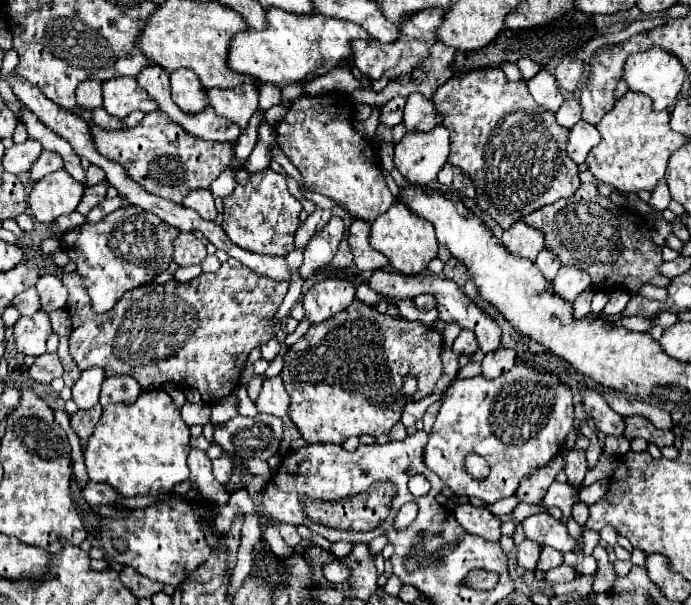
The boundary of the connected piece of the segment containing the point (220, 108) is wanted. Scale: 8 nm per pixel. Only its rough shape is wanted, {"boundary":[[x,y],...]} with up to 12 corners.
{"boundary":[[251,84],[207,90],[215,114],[245,132],[257,110]]}

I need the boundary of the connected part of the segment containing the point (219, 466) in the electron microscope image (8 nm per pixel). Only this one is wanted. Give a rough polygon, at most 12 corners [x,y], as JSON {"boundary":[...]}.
{"boundary":[[213,460],[213,476],[227,484],[233,476],[231,460]]}

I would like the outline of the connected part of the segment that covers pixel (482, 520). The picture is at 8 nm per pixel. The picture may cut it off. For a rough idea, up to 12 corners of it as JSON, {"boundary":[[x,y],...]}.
{"boundary":[[461,504],[455,518],[467,534],[499,540],[501,522],[483,506]]}

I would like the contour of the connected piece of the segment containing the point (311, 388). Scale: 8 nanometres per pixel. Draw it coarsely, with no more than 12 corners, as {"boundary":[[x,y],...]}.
{"boundary":[[353,300],[287,348],[307,442],[387,434],[443,336]]}

